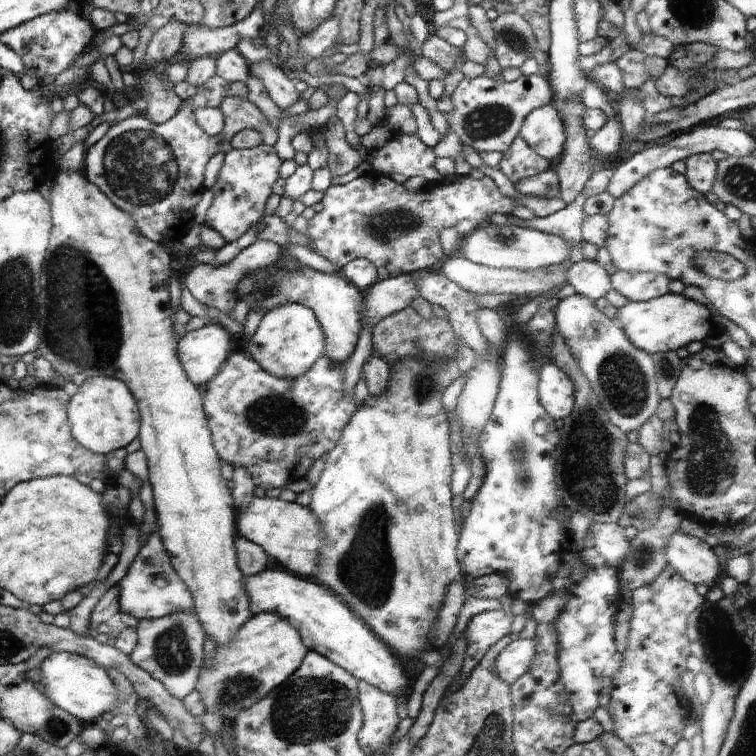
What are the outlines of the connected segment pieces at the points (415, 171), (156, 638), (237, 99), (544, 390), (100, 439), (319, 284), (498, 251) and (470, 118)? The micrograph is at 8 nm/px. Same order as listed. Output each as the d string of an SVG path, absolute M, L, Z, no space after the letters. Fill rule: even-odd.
M417 134L394 135L382 147L371 150L369 155L372 171L387 177L394 174L405 178L422 176L428 185L441 180L435 167L434 149L424 145Z
M174 612L158 619L142 619L137 625L138 640L136 647L130 653L130 658L136 666L148 672L159 680L166 690L178 700L183 701L187 694L196 691L200 669L204 664L203 646L208 637L200 624L195 612Z
M242 95L225 97L219 106L223 114L224 126L222 134L222 150L226 152L230 148L233 134L244 129L260 132L263 143L272 148L277 141L277 130L270 126L270 122L264 118L264 114L248 98Z
M544 361L538 381L538 398L555 421L565 419L575 405L575 388L570 377L555 364Z
M88 377L67 406L68 423L76 442L97 454L124 449L139 435L140 412L128 386L112 377Z
M297 263L293 267L287 265L282 268L280 264L260 268L243 276L238 284L236 296L244 300L250 309L264 308L269 311L277 306L288 303L298 303L307 306L314 312L326 337L325 355L338 362L345 368L346 362L354 354L354 348L358 344L363 327L366 296L353 284L350 284L344 276L340 278L336 274L326 274L306 265Z
M488 223L474 230L470 236L462 238L459 256L476 264L495 269L513 268L520 271L532 271L544 266L554 266L570 258L572 246L561 236L554 236L534 229L518 228L508 224Z
M535 73L521 75L507 83L480 75L473 79L464 77L451 95L452 110L446 116L450 130L456 132L464 146L481 152L504 152L519 136L524 119L532 110L552 103L552 86L549 77Z

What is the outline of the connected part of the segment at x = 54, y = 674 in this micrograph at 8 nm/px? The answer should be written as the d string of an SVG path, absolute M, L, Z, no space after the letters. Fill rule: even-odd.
M51 653L40 666L40 680L46 686L46 695L57 707L82 722L83 725L95 723L102 714L112 711L118 692L108 672L96 662L76 653Z

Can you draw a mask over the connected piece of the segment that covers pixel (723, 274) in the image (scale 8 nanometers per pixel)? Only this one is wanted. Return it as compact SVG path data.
M702 250L694 254L696 266L714 280L733 281L746 276L746 264L728 253Z

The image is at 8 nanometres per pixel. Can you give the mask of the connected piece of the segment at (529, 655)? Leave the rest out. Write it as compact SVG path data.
M516 637L496 660L496 674L511 685L528 672L536 654L536 641Z

